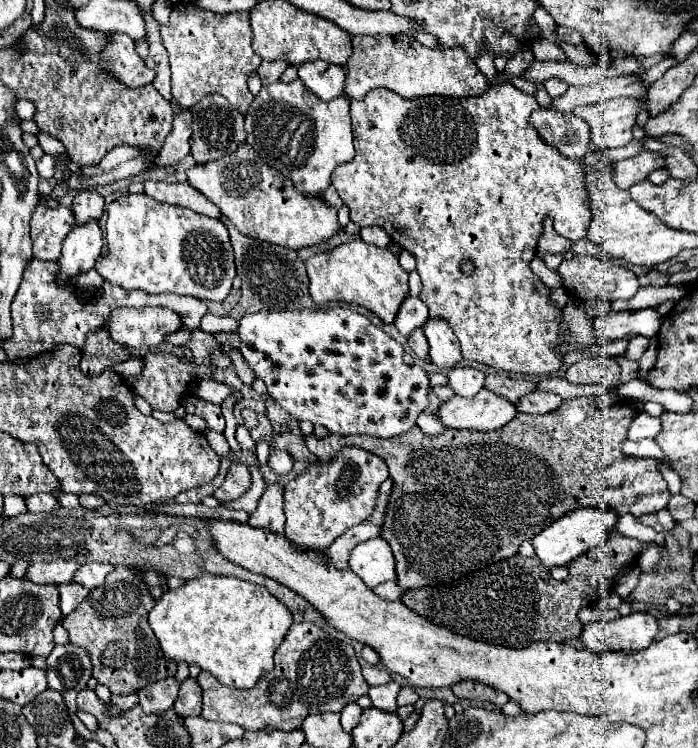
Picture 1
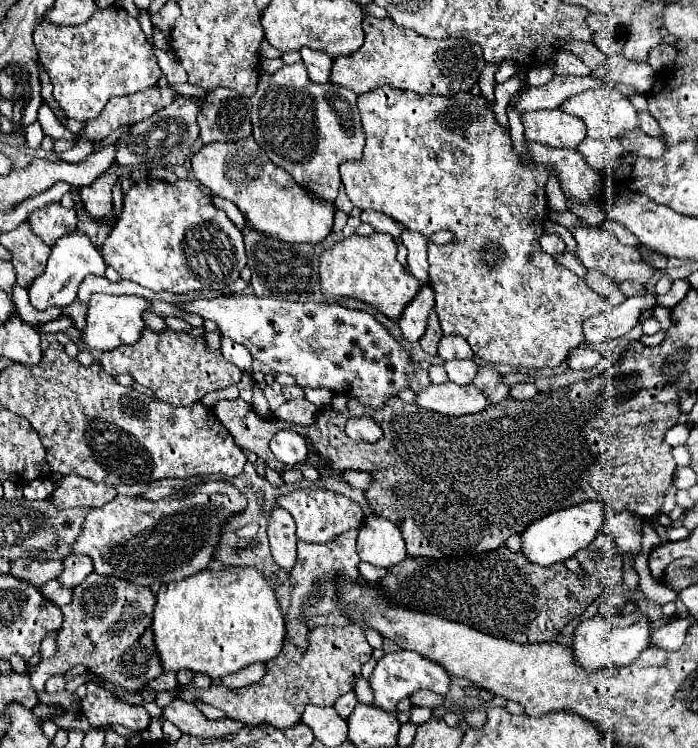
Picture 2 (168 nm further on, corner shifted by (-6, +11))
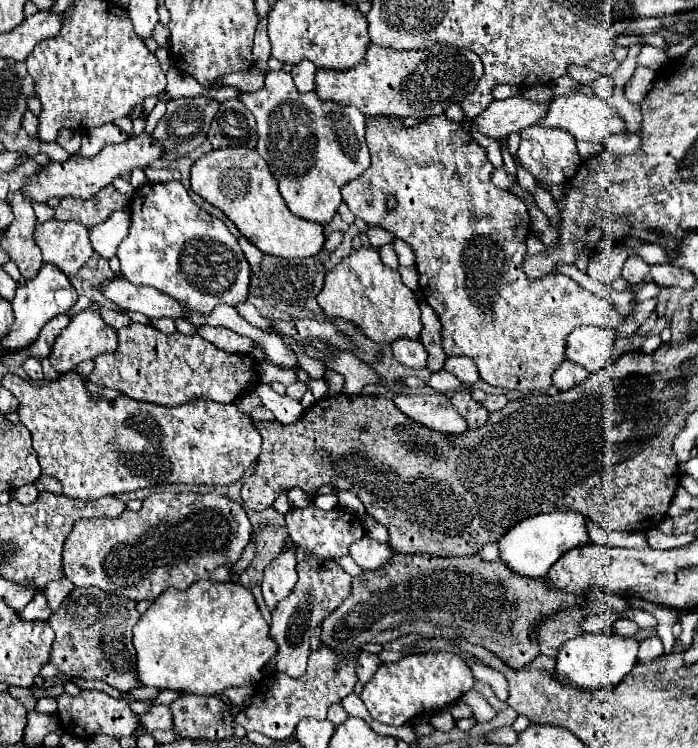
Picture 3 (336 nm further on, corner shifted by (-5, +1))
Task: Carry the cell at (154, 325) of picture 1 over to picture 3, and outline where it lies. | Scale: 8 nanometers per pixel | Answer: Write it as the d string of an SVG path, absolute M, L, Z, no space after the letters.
M82 311L56 337L56 343L48 359L54 371L68 373L76 371L78 363L94 359L100 353L108 353L114 349L116 349L116 331L110 329L100 315L92 311Z

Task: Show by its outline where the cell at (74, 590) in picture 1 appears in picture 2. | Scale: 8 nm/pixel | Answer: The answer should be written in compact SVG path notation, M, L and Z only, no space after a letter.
M59 579L49 581L49 585L43 585L41 591L45 591L45 597L49 597L49 601L53 601L55 605L63 607L73 599L73 587L65 587L61 585Z

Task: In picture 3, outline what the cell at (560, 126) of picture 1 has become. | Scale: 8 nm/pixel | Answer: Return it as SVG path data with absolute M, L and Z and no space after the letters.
M532 125L526 127L522 131L522 141L518 147L518 163L528 169L540 183L566 183L580 167L582 159L576 151L576 143L574 137L568 135L568 131L560 131L560 129L546 129L540 125Z

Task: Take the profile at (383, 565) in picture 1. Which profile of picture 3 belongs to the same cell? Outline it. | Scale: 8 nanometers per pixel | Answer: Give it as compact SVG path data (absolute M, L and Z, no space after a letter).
M366 535L364 539L350 545L350 557L362 569L376 569L392 557L392 549L388 543L378 543L376 539Z

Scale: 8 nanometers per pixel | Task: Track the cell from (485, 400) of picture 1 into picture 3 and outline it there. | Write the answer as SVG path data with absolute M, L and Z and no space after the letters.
M396 395L394 405L406 413L412 421L432 429L440 431L448 437L460 435L466 431L464 419L452 411L452 403L448 397L436 397L432 395Z

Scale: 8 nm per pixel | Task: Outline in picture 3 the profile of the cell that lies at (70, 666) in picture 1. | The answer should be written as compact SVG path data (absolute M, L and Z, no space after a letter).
M42 697L42 699L38 699L36 711L38 713L48 713L48 715L56 713L56 699L54 697Z

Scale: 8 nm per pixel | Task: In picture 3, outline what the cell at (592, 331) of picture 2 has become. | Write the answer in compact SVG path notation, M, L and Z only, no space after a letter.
M576 327L566 339L566 359L582 365L590 373L596 373L610 363L614 341L614 329Z

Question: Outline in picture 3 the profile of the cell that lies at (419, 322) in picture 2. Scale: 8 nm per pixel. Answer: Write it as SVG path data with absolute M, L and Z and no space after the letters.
M398 339L392 343L392 353L398 363L410 369L422 369L426 367L426 351L420 341L410 341L410 339Z

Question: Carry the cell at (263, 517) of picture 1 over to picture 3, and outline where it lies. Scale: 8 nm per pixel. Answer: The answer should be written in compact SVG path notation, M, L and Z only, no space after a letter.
M294 551L286 555L278 555L272 565L266 567L264 571L264 581L262 581L262 595L270 611L276 609L278 601L290 595L290 591L296 585L296 555Z

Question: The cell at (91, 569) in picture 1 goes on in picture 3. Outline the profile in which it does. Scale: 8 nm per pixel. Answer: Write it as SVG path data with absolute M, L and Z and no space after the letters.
M56 579L52 583L48 583L48 587L44 589L44 595L46 595L46 601L48 601L48 607L52 611L56 611L60 607L60 603L64 601L64 597L68 595L68 591L72 591L72 583L68 583L68 579Z

